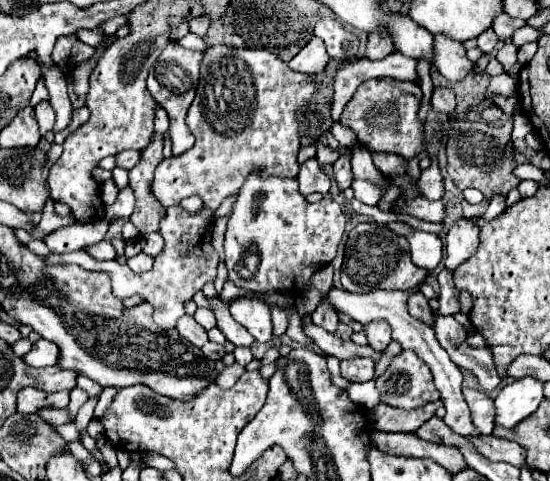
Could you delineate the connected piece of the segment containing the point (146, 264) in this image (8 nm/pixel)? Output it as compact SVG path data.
M139 253L135 257L131 257L127 261L127 265L131 267L133 273L145 273L145 271L151 271L153 267L153 257L151 255L145 255L145 253Z

